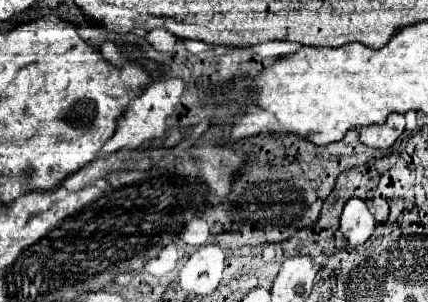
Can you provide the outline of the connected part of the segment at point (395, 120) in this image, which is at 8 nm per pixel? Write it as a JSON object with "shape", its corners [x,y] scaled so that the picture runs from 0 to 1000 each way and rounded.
{"shape":[[[939,374],[907,381],[902,407],[893,414],[855,414],[841,421],[841,467],[874,493],[907,493],[949,427],[949,401]]]}

